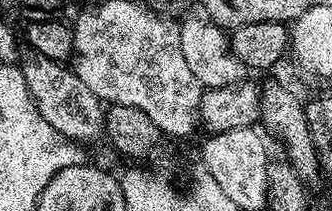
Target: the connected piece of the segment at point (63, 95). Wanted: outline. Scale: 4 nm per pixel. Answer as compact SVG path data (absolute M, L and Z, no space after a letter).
M36 54L26 55L24 64L20 65L23 78L27 78L27 90L31 90L31 98L47 118L47 122L55 131L70 142L86 142L85 140L102 139L105 131L106 105L79 78L72 67L66 66L60 60L43 58Z

